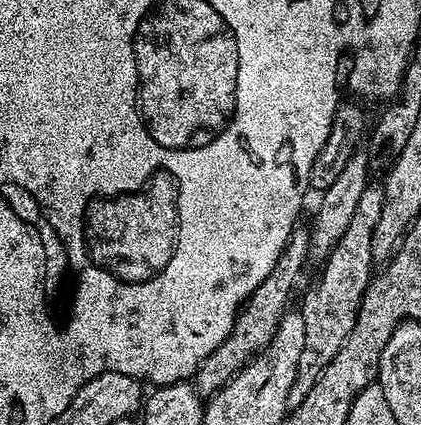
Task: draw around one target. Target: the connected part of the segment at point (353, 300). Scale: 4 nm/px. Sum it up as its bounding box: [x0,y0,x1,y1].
[286,185,384,408]

